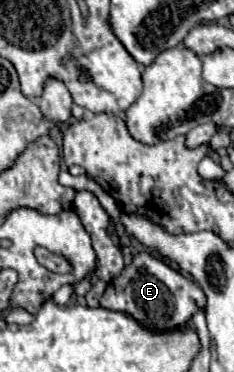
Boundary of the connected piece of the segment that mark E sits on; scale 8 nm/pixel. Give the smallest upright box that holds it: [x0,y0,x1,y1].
[100,252,206,330]

